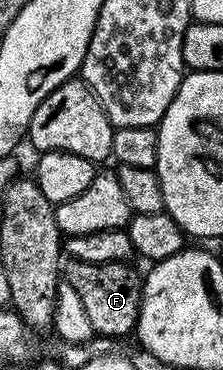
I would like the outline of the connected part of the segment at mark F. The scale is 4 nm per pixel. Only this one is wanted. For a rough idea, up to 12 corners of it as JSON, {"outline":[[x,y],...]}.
{"outline":[[69,259],[91,329],[132,336],[141,312],[142,272],[129,263]]}

